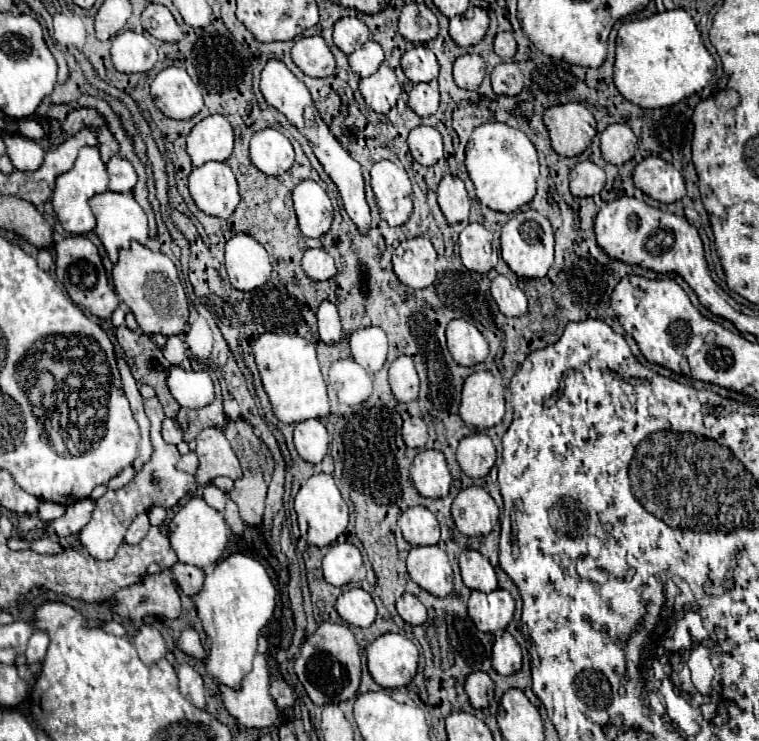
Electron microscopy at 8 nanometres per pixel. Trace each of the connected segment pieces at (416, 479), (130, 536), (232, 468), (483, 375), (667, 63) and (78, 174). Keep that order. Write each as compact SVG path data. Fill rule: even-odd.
M421 450L411 464L411 482L425 498L443 498L449 494L451 474L443 452Z
M139 514L131 526L127 528L127 534L125 534L125 542L127 544L139 544L145 536L147 536L147 530L149 530L149 518L147 514Z
M205 428L197 436L197 456L199 456L199 468L195 474L195 480L201 486L207 486L217 476L227 476L231 480L241 478L239 460L227 442L223 430L219 428Z
M475 372L463 382L463 394L459 402L459 418L467 426L485 430L497 426L505 416L503 386L491 372Z
M665 10L645 20L623 22L617 32L613 80L621 96L641 108L663 108L703 90L715 60L703 46L693 18L685 10Z
M85 146L83 150L79 150L79 156L77 156L73 168L55 180L55 190L53 190L53 198L51 198L53 210L55 210L61 226L67 232L87 234L95 228L95 216L93 216L87 200L99 192L107 192L107 182L109 182L109 176L107 176L103 160L99 156L99 150L95 146L93 148Z

